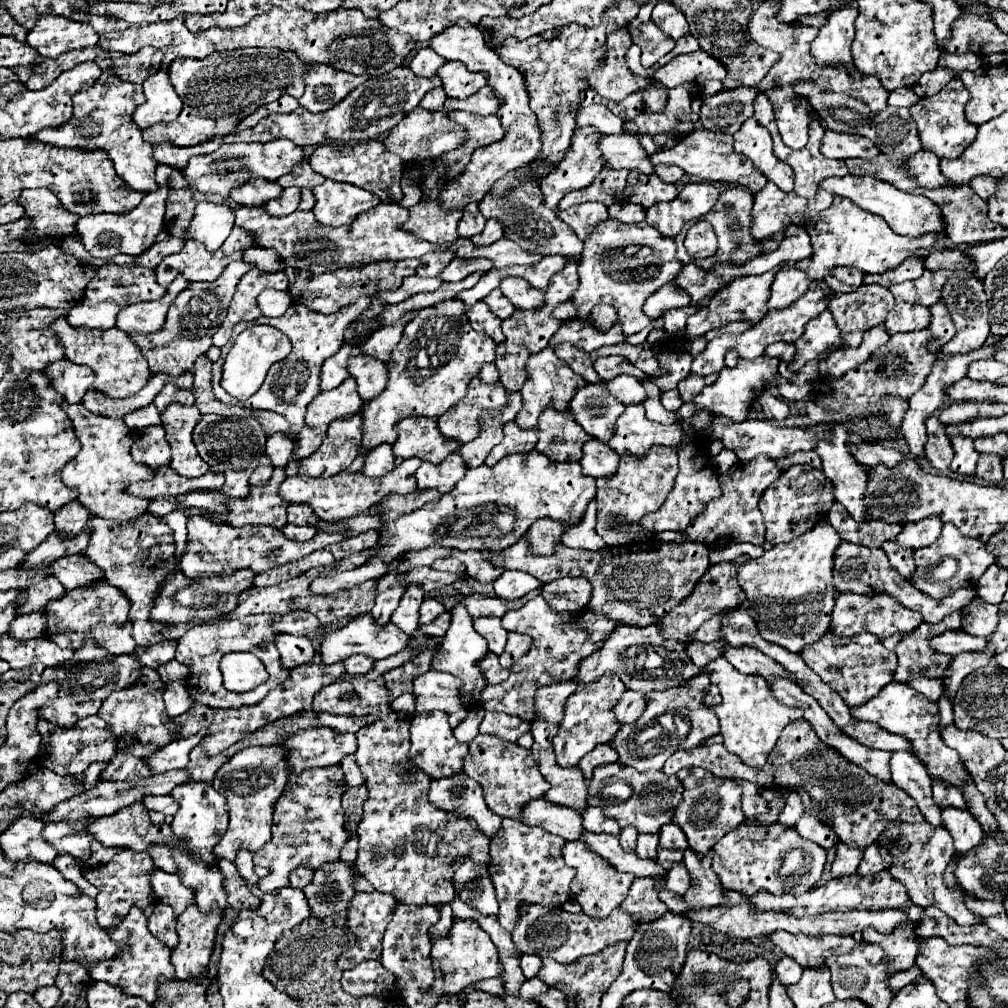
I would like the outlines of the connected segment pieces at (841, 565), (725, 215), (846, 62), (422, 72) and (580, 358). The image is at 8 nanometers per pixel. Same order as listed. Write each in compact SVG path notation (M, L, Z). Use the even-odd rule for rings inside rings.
M843 541L837 547L837 551L835 551L833 575L835 575L835 589L839 593L843 593L843 591L861 593L861 595L867 595L867 593L889 593L903 607L919 611L923 615L923 619L929 621L929 623L941 621L951 611L961 611L975 597L975 589L957 589L957 591L953 591L953 595L949 595L945 599L933 599L933 597L917 591L917 587L913 587L909 581L901 579L899 573L891 567L891 563L889 563L889 559L887 559L883 549L869 549L869 547L853 545L853 543L847 543L847 541Z
M729 187L725 191L721 191L713 211L709 211L709 215L701 217L701 219L705 219L713 225L715 235L719 239L717 253L713 257L707 257L707 259L697 263L703 271L713 269L717 263L729 263L729 265L735 265L735 267L743 267L749 259L763 255L763 241L753 239L753 235L749 231L749 227L751 227L751 207L753 207L753 195L747 189Z
M843 7L829 15L827 25L821 27L819 35L811 43L811 57L821 67L845 67L851 79L863 79L865 73L859 73L853 67L851 43L855 37L853 23L857 19L857 7Z
M419 49L415 53L415 57L411 59L411 71L419 77L433 77L437 73L437 69L445 63L445 59L441 59L433 49Z
M561 345L561 347L557 349L557 355L559 355L561 359L567 359L567 363L573 367L573 371L579 373L581 377L585 377L587 383L595 383L595 381L599 381L599 375L597 375L595 369L593 369L593 361L595 361L597 357L613 355L613 347L595 349L595 351L583 355L579 349L575 349L575 347L571 347L571 345Z

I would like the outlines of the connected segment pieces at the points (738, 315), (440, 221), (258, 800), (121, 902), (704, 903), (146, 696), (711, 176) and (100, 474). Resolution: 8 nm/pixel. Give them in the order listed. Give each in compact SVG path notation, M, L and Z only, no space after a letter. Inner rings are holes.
M775 267L773 271L767 271L765 275L747 275L743 279L737 279L733 283L729 283L727 287L723 287L721 291L717 291L717 295L713 295L711 303L707 307L701 307L695 315L691 315L687 319L687 337L689 339L695 339L711 329L717 329L717 327L723 327L731 321L739 321L739 319L747 319L751 323L759 323L767 311L757 311L757 309L763 309L767 299L769 299L769 287L773 283L773 277L777 273L779 267Z
M419 201L417 205L413 205L409 209L409 213L411 213L411 217L401 225L401 229L415 233L419 239L427 239L429 243L439 243L441 245L441 243L451 243L459 237L457 235L457 223L459 223L463 211L445 211L445 207L441 207L441 203Z
M271 745L271 747L247 747L235 753L217 773L213 779L213 787L225 795L229 803L229 827L221 841L213 847L213 855L217 859L227 859L235 863L237 851L247 849L251 853L259 851L271 839L271 819L273 819L273 805L279 799L285 783L287 783L287 763L285 763L285 749Z
M123 849L123 851L115 853L115 857L109 863L99 865L85 875L85 879L99 889L99 895L95 899L97 901L97 923L103 929L117 925L123 919L123 915L129 911L131 905L145 909L153 901L153 891L149 885L149 873L153 869L155 869L155 865L147 853Z
M685 849L685 867L691 875L691 887L683 895L687 907L711 907L721 903L721 883L717 875L711 871L711 859L715 849L705 855L697 855L693 849Z
M143 667L139 679L131 687L121 689L117 693L111 693L103 701L103 705L101 705L99 713L97 713L97 717L105 719L105 723L108 726L107 729L117 739L120 739L125 733L132 734L133 737L136 734L142 744L147 744L147 747L143 747L143 751L139 753L141 755L139 759L145 759L147 755L151 755L153 751L157 751L159 747L163 747L165 743L169 743L171 735L177 729L173 723L169 723L169 721L165 723L167 715L165 715L165 705L163 705L163 691L165 691L165 685L161 683L161 677L157 675L157 671L149 669L149 667ZM131 731L136 733L133 734Z
M693 131L691 135L687 135L683 141L679 141L675 147L669 147L669 149L661 149L653 155L649 155L649 161L653 165L659 165L659 163L667 163L667 165L677 165L681 167L687 175L695 175L699 177L701 181L729 181L729 183L741 183L745 185L749 191L759 191L767 179L765 175L761 175L753 163L737 153L733 149L733 137L731 135L725 135L721 131Z
M83 403L67 405L65 413L69 415L77 439L81 441L79 455L63 467L63 483L77 491L77 499L93 511L93 515L103 519L117 519L129 521L145 513L149 505L147 499L139 497L125 497L125 487L133 481L143 481L153 477L153 469L145 467L143 463L135 463L131 457L131 435L129 427L125 427L123 419L111 419L93 415L85 409Z

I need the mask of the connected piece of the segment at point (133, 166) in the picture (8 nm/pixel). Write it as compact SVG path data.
M103 71L101 77L95 81L93 87L81 89L73 97L73 119L65 123L63 127L57 129L43 129L35 135L41 143L51 143L55 147L77 147L77 149L105 149L109 153L109 159L115 163L117 175L133 189L139 193L153 193L157 191L157 181L155 181L155 167L157 161L153 159L153 145L145 143L141 137L141 129L133 123L131 115L137 105L145 101L141 85L123 81L117 75Z

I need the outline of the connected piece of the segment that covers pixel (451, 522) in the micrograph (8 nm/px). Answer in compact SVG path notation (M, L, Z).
M537 451L527 455L507 455L493 467L483 463L481 467L467 469L457 487L449 491L449 495L443 495L437 503L427 503L421 509L401 515L393 523L385 523L385 531L379 531L379 541L373 547L377 555L357 569L343 571L333 577L313 579L309 591L313 595L333 595L365 581L377 581L387 573L393 559L407 551L421 551L433 545L455 549L505 549L517 543L527 527L539 517L553 517L571 525L579 523L579 517L585 515L587 503L593 497L595 479L583 475L577 461L551 461Z

